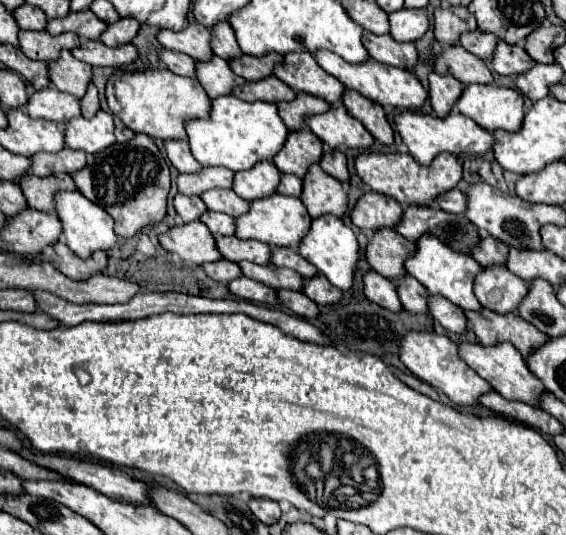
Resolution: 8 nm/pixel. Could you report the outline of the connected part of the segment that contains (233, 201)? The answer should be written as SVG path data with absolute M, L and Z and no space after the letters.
M210 189L200 197L210 211L220 211L230 217L238 217L248 211L248 201L238 197L232 189Z

